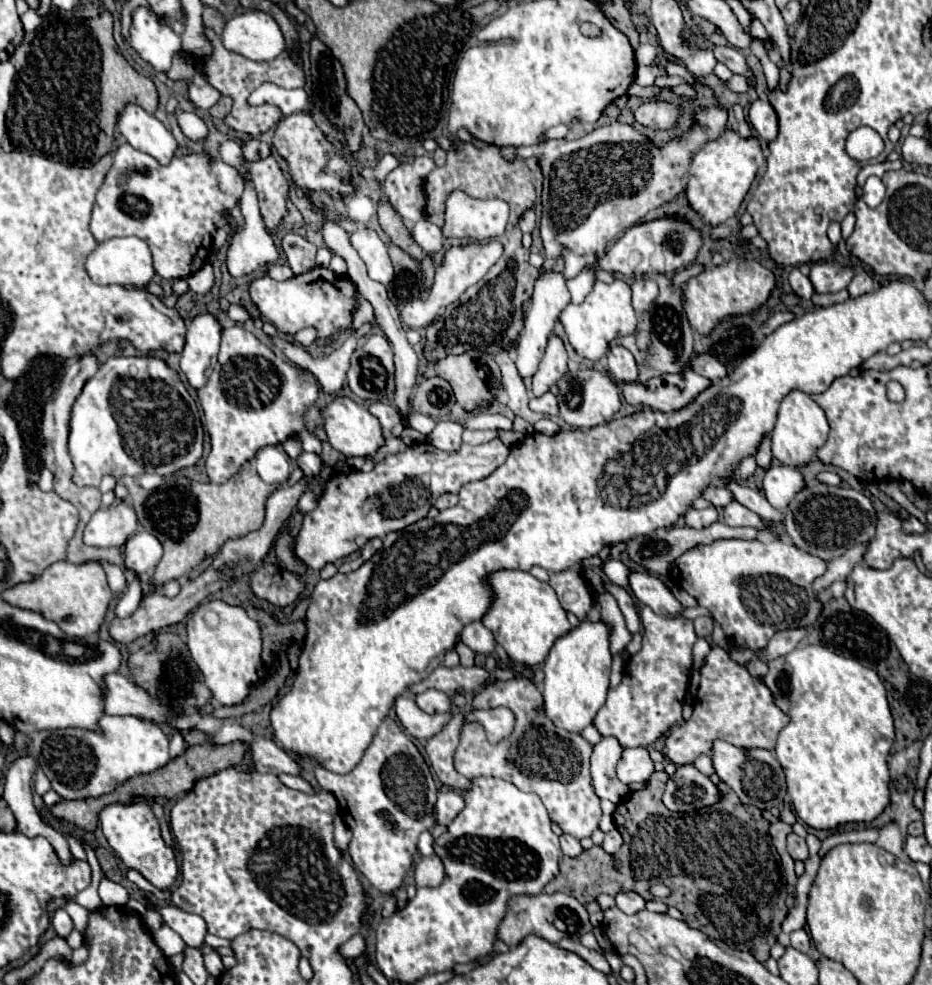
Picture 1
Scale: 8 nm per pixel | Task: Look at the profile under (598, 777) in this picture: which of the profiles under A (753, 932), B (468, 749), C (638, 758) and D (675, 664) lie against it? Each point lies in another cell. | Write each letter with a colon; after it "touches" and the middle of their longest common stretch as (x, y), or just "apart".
A: touches (625, 799)
B: touches (590, 774)
C: touches (615, 770)
D: touches (616, 739)

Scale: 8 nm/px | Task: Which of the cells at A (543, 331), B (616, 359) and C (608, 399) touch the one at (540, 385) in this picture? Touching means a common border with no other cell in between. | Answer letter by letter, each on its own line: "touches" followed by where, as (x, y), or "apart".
A: touches (541, 357)
B: apart
C: touches (562, 376)

